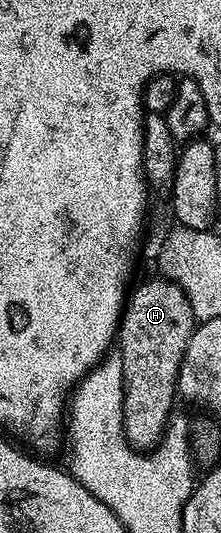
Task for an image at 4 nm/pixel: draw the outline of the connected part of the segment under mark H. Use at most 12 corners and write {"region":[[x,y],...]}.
{"region":[[179,284],[130,292],[117,332],[123,431],[156,447],[197,326]]}

